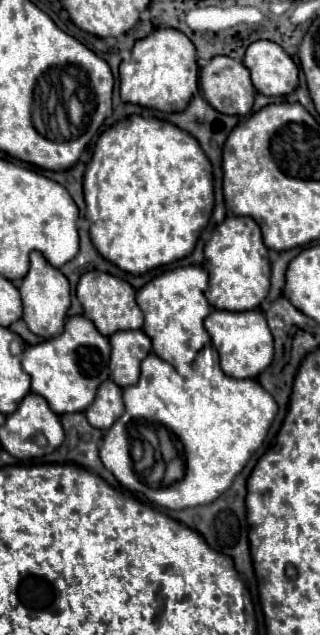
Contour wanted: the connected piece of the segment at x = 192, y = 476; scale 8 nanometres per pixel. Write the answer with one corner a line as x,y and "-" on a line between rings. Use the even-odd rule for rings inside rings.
206,344
196,360
194,374
182,378
168,362
160,360
156,354
148,354
142,360
142,374
134,386
124,388
124,414
106,432
100,460
116,476
116,480
134,490
142,492
150,502
166,506
172,510
192,508
210,504
224,490
230,488
236,474
246,466
250,456
258,450
268,434
268,428
276,416
276,402
256,380
236,380
222,372
216,348
-
134,420
150,420
172,430
184,446
186,472
180,482
148,488
134,470
134,460
130,454
128,424

